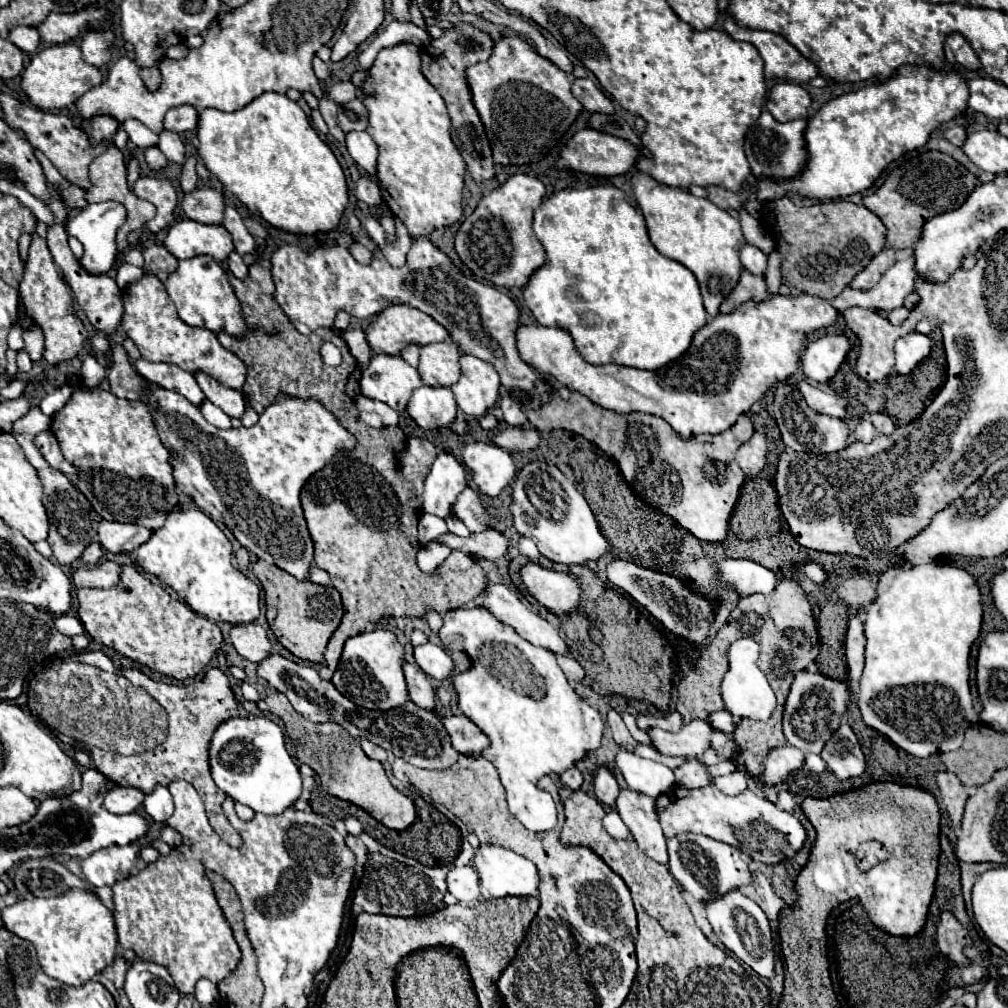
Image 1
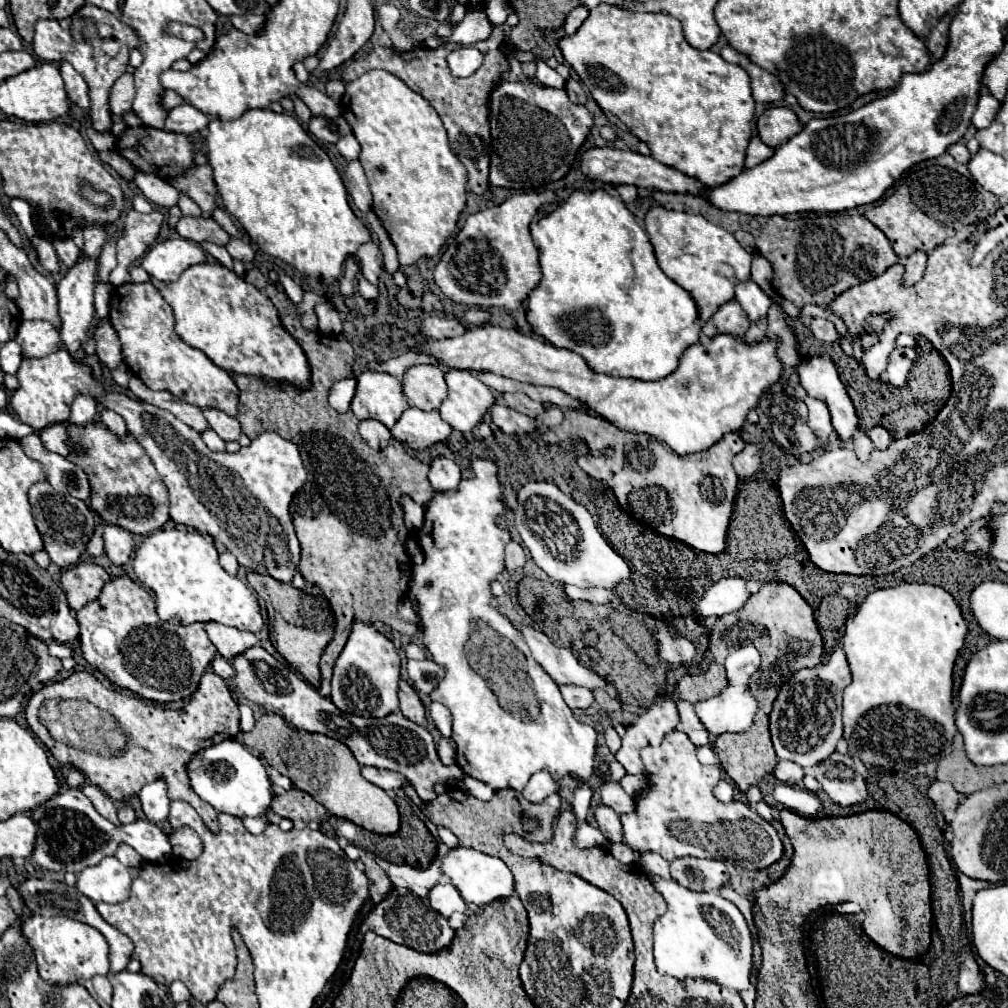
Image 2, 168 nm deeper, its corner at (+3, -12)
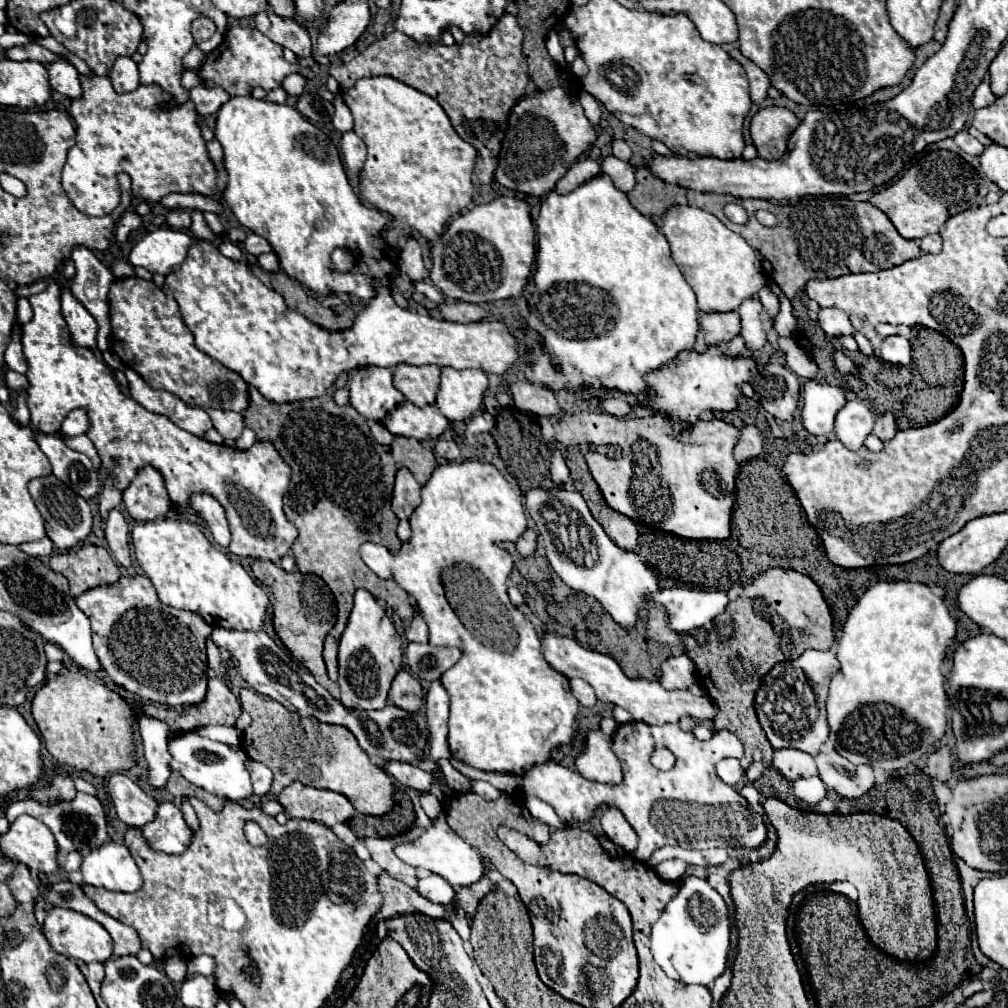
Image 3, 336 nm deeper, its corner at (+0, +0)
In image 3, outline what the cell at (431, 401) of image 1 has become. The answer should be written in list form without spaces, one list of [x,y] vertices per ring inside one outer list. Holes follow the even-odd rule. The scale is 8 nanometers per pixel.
[[[410,401],[398,405],[382,423],[392,435],[414,437],[418,441],[438,439],[450,427],[450,421],[438,411],[436,405],[416,407]]]

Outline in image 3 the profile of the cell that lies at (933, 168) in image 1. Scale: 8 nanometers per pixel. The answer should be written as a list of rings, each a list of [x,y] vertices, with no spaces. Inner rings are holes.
[[[932,149],[918,155],[918,161],[898,181],[874,193],[870,203],[886,213],[904,239],[922,239],[930,233],[938,233],[950,217],[978,207],[986,193],[984,177],[968,161],[952,151]]]

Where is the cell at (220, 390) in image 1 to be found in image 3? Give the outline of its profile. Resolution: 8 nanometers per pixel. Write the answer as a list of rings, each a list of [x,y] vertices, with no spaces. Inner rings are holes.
[[[210,409],[208,411],[214,427],[224,439],[238,439],[244,429],[244,417],[236,411],[222,411],[222,409]]]

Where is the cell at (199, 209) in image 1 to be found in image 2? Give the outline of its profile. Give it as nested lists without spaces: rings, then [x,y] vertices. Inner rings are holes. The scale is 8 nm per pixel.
[[[181,217],[179,223],[175,225],[175,231],[195,243],[211,241],[215,245],[227,245],[229,235],[215,223],[215,219],[205,219],[205,217]]]

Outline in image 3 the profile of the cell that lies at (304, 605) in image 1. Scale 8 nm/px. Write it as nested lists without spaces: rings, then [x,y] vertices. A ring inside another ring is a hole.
[[[254,561],[252,563],[254,577],[268,585],[274,593],[274,629],[282,643],[290,649],[290,653],[316,677],[320,685],[324,685],[334,699],[340,697],[338,685],[328,679],[326,665],[322,659],[322,643],[326,633],[336,623],[336,601],[328,585],[318,575],[304,575],[300,571],[286,573],[282,567],[272,561]]]

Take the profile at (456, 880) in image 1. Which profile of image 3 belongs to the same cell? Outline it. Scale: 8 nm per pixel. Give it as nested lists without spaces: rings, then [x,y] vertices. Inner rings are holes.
[[[420,869],[418,873],[418,893],[422,897],[428,897],[432,903],[442,905],[452,903],[456,899],[456,891],[450,887],[450,883],[446,883],[446,879],[424,869]]]

